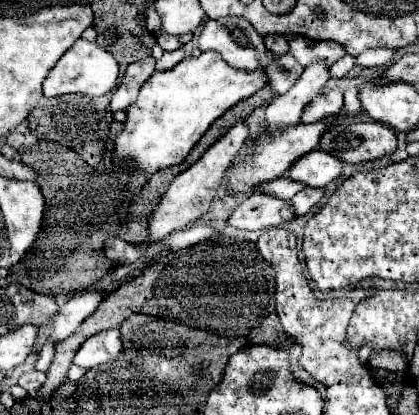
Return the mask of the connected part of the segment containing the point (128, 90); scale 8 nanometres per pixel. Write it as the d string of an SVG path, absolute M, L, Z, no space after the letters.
M153 57L131 63L127 67L127 71L121 75L119 85L111 97L111 109L113 111L125 111L131 103L135 103L139 87L145 83L145 79L153 71L155 71L155 59Z

